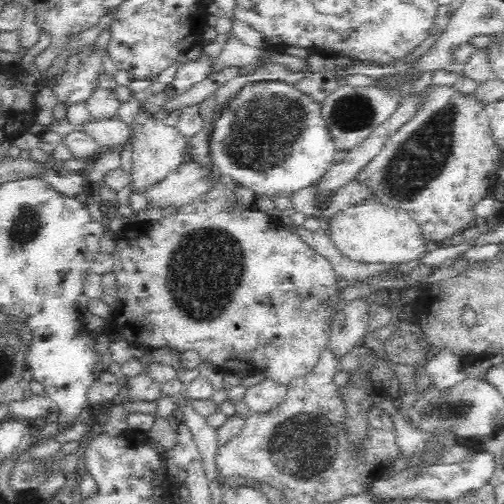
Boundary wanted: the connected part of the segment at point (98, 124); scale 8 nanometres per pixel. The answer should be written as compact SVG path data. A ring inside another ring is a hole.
M118 117L115 120L96 120L81 125L81 130L98 146L125 145L130 138L130 127Z

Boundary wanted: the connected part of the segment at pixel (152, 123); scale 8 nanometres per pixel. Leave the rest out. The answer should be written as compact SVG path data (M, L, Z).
M143 107L133 122L133 132L132 169L129 182L132 192L141 194L147 186L160 182L166 175L178 170L182 163L189 160L185 139L180 137L179 132L174 127L154 119Z

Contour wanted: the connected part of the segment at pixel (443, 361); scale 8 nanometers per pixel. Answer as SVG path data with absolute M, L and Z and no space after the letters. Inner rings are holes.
M448 351L436 353L426 364L425 373L430 380L429 387L437 392L448 392L467 378L466 368L463 366L463 361Z

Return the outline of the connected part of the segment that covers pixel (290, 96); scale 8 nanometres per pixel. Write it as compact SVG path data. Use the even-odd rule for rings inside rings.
M258 81L243 86L222 112L210 138L214 166L227 181L252 190L256 198L274 200L278 194L292 195L308 188L330 168L336 147L320 119L320 103L310 100L284 81Z

